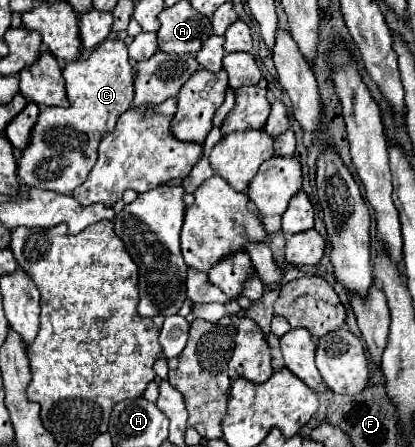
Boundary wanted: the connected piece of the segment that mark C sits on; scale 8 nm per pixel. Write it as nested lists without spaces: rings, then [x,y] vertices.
[[[105,39],[87,59],[69,61],[63,77],[71,105],[41,109],[29,143],[21,149],[17,175],[27,187],[71,195],[95,167],[97,145],[103,135],[115,127],[117,119],[133,103],[133,67],[129,65],[127,45],[121,39]]]

